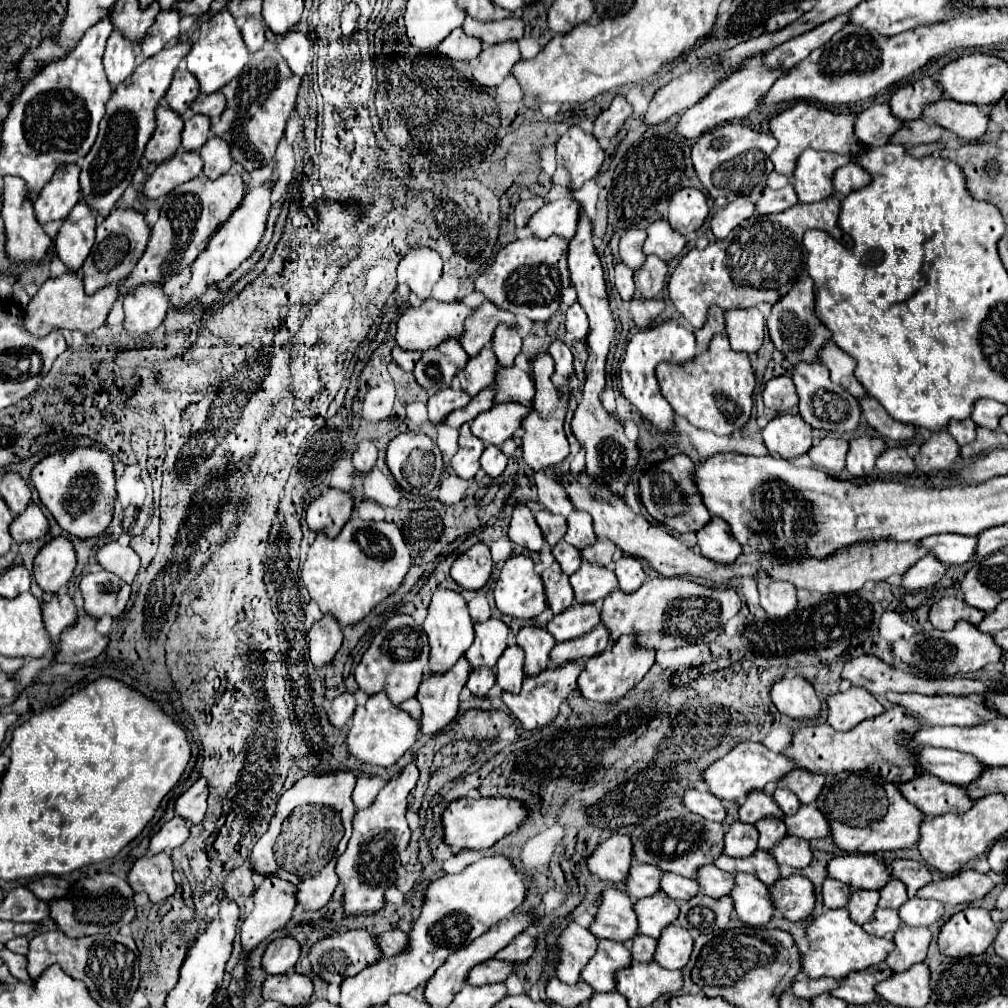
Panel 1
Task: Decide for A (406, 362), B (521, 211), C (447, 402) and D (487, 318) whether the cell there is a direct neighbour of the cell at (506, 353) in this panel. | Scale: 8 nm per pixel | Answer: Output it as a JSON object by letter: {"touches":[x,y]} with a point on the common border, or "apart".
{"A":"apart","B":"apart","C":"apart","D":{"touches":[495,330]}}

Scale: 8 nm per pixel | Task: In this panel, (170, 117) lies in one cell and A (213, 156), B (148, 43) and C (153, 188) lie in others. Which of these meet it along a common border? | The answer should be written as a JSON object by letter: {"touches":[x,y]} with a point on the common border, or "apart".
{"A":"apart","B":"apart","C":{"touches":[169,158]}}

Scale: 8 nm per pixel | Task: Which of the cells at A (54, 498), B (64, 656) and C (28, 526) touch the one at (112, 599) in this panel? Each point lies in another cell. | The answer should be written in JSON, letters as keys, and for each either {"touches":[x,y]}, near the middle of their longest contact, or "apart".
{"A":"apart","B":{"touches":[91,615]},"C":"apart"}

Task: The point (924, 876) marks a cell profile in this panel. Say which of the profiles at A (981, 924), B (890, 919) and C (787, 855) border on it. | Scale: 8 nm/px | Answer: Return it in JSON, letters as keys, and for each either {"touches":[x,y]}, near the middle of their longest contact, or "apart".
{"A":"apart","B":"apart","C":"apart"}

